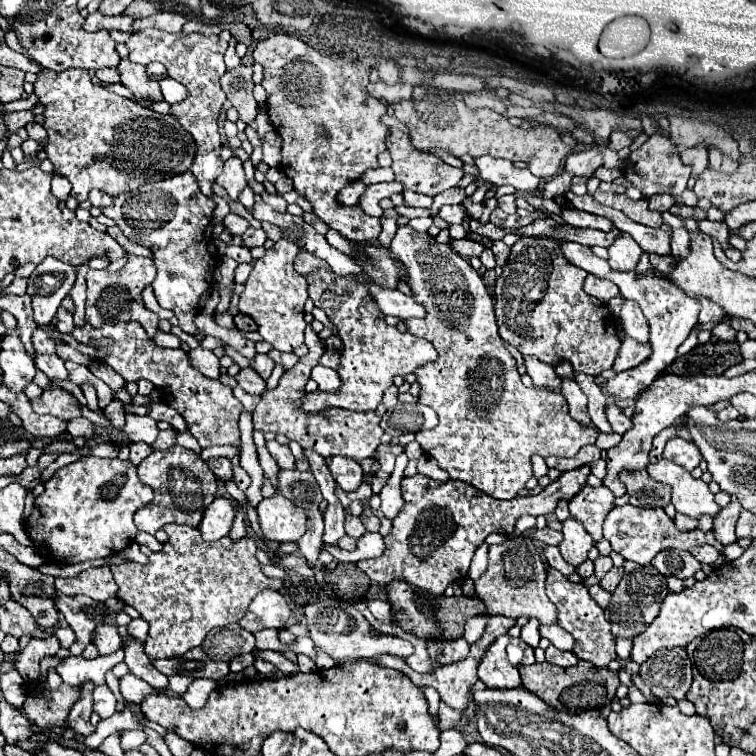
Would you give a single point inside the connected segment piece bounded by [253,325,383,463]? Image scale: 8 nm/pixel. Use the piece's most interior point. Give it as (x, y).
(356, 435)

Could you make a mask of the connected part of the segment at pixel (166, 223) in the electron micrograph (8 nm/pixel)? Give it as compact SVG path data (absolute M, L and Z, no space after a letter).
M185 171L165 181L147 183L135 193L117 195L113 201L115 203L111 207L103 207L103 215L111 217L125 237L153 251L157 279L151 287L155 297L163 309L171 309L175 313L179 327L185 333L195 335L197 327L193 319L197 315L197 303L199 297L211 289L213 269L217 265L217 257L211 257L207 251L207 237L203 237L203 229L213 217L213 199L201 195L197 179L193 179L191 171Z

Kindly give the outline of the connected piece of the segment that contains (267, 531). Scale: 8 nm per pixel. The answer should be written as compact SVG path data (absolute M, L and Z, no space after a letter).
M275 493L269 499L263 499L257 505L259 525L269 541L287 543L299 541L305 533L305 511L285 499L281 493Z

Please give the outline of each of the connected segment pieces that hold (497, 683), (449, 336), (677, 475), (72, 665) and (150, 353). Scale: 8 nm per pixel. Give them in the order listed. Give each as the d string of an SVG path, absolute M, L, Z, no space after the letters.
M509 635L499 637L491 643L479 665L479 679L491 689L515 689L521 685L519 665L513 665L507 657L509 643L521 643L521 639L511 639Z
M409 225L397 229L389 251L403 263L413 299L417 299L417 303L421 303L427 311L425 319L407 319L403 323L409 333L431 341L439 353L437 361L425 363L425 367L417 367L415 371L417 383L421 385L419 403L429 405L439 415L439 425L435 429L421 429L415 433L415 441L421 445L425 455L433 457L451 479L473 483L477 489L495 499L513 499L531 477L533 455L571 458L583 445L595 443L599 429L581 427L569 415L563 395L537 387L529 389L521 383L517 363L497 333L493 297L489 295L481 275L467 263L467 259L455 253L449 245L433 239L429 233L413 231Z
M659 459L657 463L649 465L647 471L655 481L671 485L671 503L675 505L677 513L683 513L693 519L699 519L703 515L719 515L721 507L715 503L715 497L709 491L707 483L691 477L691 473L685 471L681 465L667 459Z
M123 647L111 655L99 655L95 659L71 655L61 663L61 667L57 667L57 673L67 685L81 687L87 681L91 681L93 685L101 685L105 681L105 673L111 671L117 663L123 662L123 655Z
M129 321L129 323L107 323L105 327L101 329L93 329L89 323L85 327L75 327L73 331L73 337L81 343L89 343L91 339L99 339L99 337L113 337L115 343L111 347L105 347L107 351L107 357L103 359L105 363L109 363L125 381L137 381L137 379L149 379L157 389L161 389L163 393L163 401L169 405L169 399L171 405L183 415L183 419L187 421L189 425L189 433L199 441L201 447L211 447L211 445L239 445L239 427L237 427L237 419L239 419L239 413L241 413L241 403L237 403L231 387L223 385L219 379L207 379L203 377L197 369L191 367L189 363L189 357L183 349L161 349L155 345L155 341L151 341L147 335L145 335L145 329L137 323L137 321Z

